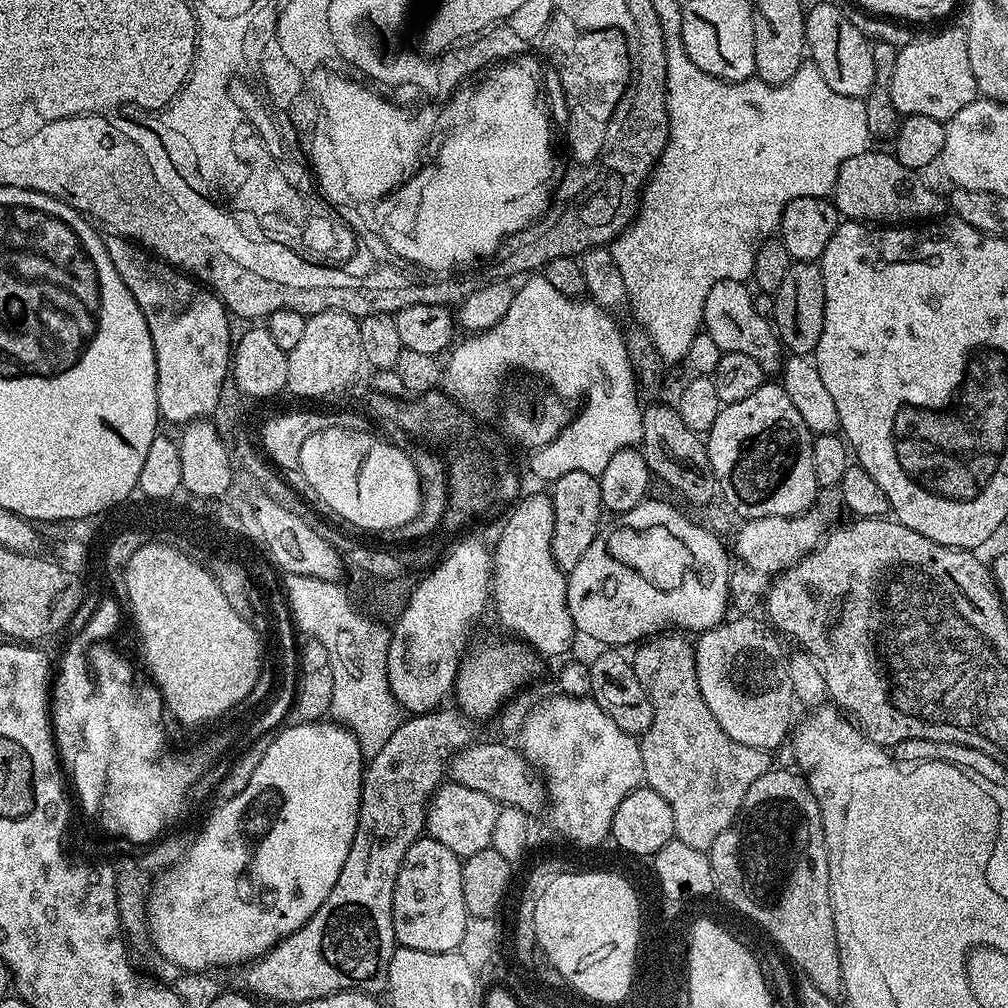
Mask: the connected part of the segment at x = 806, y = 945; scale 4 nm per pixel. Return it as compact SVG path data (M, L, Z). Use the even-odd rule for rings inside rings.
M769 767L766 774L762 774L762 778L758 778L758 782L754 782L754 786L750 786L750 790L746 790L746 798L742 802L742 806L736 815L736 821L726 830L722 830L722 834L718 834L718 838L714 838L711 848L707 849L710 858L710 866L713 870L713 881L717 883L717 893L719 898L725 900L732 908L737 908L742 915L748 920L753 920L798 967L804 971L803 977L813 983L819 990L833 998L839 997L844 990L844 975L842 974L842 966L840 965L840 947L836 941L836 931L834 930L834 914L832 913L832 903L830 902L830 866L828 865L828 847L824 841L824 827L822 826L822 818L820 817L820 807L814 798L814 794L810 790L807 780L799 771L788 768ZM730 874L734 881L739 882L742 886L730 887Z

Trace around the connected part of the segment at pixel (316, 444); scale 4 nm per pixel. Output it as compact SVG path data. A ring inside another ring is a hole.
M329 426L318 430L318 434L310 434L310 438L306 438L306 442L302 442L302 450L300 451L300 466L298 469L299 475L304 475L304 480L310 487L316 491L316 496L333 512L336 516L341 516L348 524L353 524L356 528L361 528L364 532L384 532L391 533L393 528L405 526L406 522L410 522L412 518L418 516L420 504L423 502L423 490L419 470L416 469L416 464L412 460L411 455L399 444L389 442L387 439L379 440L376 436L371 436L370 433L364 432L360 428L346 428L343 426Z

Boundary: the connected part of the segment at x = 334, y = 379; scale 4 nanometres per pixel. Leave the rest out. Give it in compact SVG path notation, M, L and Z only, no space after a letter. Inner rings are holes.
M337 308L314 314L307 317L306 331L298 337L294 350L288 352L287 391L296 396L305 396L308 400L316 400L319 396L332 396L355 382L363 360L362 334L357 317Z

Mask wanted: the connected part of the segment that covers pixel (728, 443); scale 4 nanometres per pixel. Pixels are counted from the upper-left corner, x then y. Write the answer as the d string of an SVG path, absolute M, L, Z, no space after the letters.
M766 382L761 388L754 390L754 394L750 394L750 398L742 398L742 402L723 405L720 413L714 419L712 428L706 433L708 465L712 468L712 475L716 477L719 495L720 492L724 495L725 502L740 515L740 518L753 520L754 518L774 518L775 516L803 516L815 505L812 503L816 500L816 492L818 493L818 485L814 478L813 439L813 432L806 426L806 422L802 422L802 414L798 414L794 402L790 402L790 394L786 394L786 390L779 383Z

